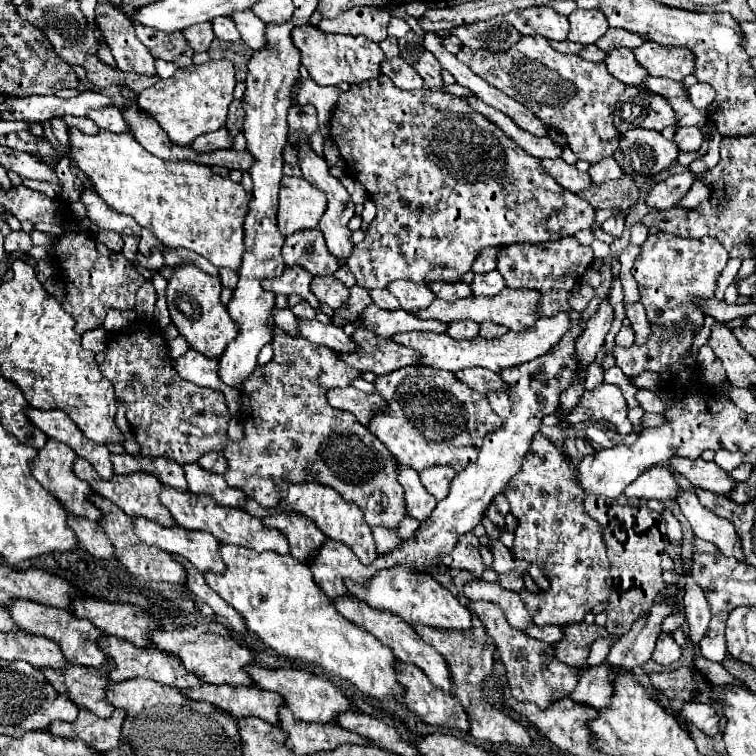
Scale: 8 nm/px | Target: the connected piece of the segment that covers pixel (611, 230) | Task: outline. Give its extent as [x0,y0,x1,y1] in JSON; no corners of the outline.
[601,217,625,239]

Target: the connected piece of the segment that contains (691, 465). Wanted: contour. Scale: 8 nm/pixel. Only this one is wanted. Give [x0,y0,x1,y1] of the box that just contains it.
[671,457,737,495]

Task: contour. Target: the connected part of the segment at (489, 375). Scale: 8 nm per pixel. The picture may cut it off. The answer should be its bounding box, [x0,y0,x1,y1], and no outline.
[455,367,509,393]

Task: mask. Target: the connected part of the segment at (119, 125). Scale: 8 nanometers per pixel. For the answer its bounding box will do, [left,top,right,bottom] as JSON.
[87,107,131,133]

